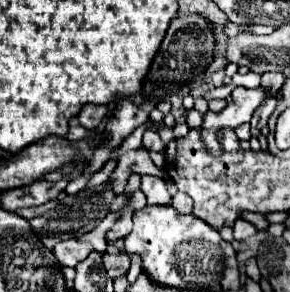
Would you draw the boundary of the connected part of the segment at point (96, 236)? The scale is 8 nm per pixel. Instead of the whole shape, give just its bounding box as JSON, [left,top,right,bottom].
[53,211,119,267]

